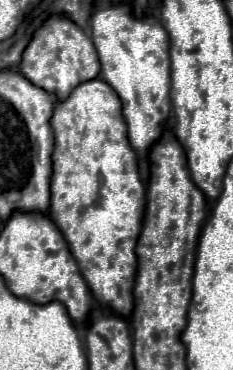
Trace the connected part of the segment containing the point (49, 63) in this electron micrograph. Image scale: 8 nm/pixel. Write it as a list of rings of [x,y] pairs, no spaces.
[[[50,16],[34,34],[30,44],[22,54],[22,62],[18,68],[32,84],[48,90],[58,100],[66,98],[80,82],[92,80],[100,72],[100,62],[92,40],[84,34],[84,30],[74,24],[66,16]]]

